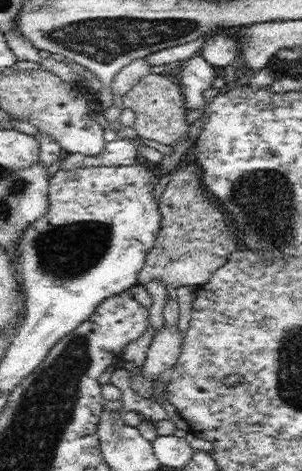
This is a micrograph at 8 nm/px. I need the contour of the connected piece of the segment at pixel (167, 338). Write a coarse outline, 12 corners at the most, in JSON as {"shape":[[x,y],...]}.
{"shape":[[165,324],[154,334],[142,374],[159,380],[177,363],[184,332]]}

